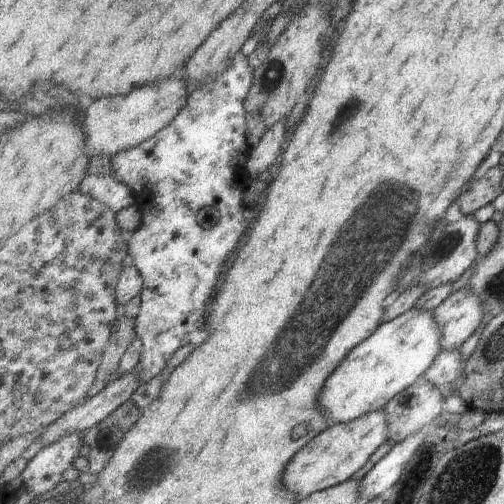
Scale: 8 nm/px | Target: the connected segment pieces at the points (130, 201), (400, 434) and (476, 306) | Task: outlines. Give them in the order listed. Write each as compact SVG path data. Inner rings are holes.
M113 173L108 175L88 175L80 184L80 189L85 196L91 196L95 200L103 201L107 208L111 208L116 213L125 210L130 206L137 205L136 194L134 194L123 182L119 182Z
M425 380L398 394L384 408L387 412L387 424L390 424L390 436L387 440L395 442L395 445L405 442L445 412L442 392L442 388Z
M461 288L453 293L433 312L435 320L443 328L442 347L447 352L461 349L481 326L483 316L487 314L483 302L471 292L471 288Z

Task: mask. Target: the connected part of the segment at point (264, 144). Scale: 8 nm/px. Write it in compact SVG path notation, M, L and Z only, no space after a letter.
M289 118L277 122L271 130L265 133L261 142L251 151L250 159L246 164L246 171L251 178L259 178L261 172L267 170L273 162L277 162L283 144L285 144L285 134L287 134L287 124Z

